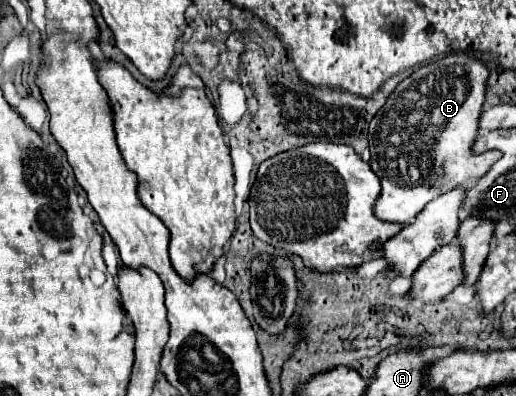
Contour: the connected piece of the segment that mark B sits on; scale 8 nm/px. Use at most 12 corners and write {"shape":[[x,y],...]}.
{"shape":[[414,70],[370,122],[374,206],[412,222],[482,178],[472,150],[490,70]]}

